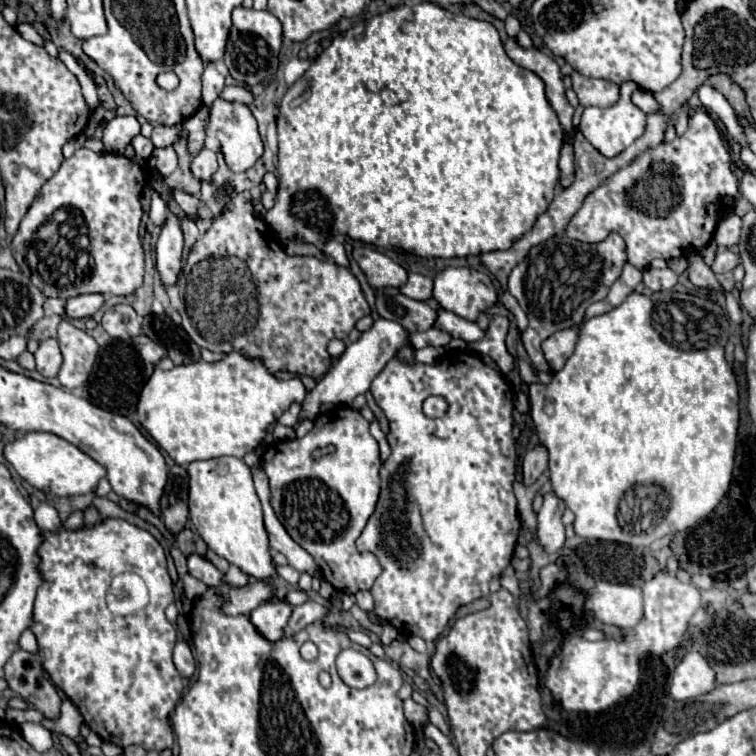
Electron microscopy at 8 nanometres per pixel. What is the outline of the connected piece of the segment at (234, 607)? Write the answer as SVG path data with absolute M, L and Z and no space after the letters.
M255 580L249 582L243 588L227 588L227 586L219 586L217 592L221 592L227 602L223 604L223 612L237 616L237 614L251 614L259 604L263 604L265 600L273 598L273 584L267 580Z

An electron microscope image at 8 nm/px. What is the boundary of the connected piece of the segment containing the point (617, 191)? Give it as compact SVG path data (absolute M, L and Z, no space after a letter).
M695 110L689 118L689 128L683 136L675 136L675 140L671 142L661 142L655 148L647 148L643 154L635 156L629 166L617 170L591 194L587 194L583 206L569 220L565 234L571 240L579 242L601 242L607 238L609 232L619 232L619 236L627 244L629 262L641 270L645 270L655 258L669 260L677 256L693 256L709 244L717 222L729 210L727 204L719 202L723 198L733 198L735 206L735 202L741 198L739 180L733 174L731 166L731 154L717 124L705 110Z

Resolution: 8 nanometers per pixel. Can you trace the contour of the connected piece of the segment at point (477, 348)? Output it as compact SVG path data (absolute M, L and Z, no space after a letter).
M491 316L485 338L475 342L475 344L469 344L471 352L491 356L503 374L509 374L515 366L513 356L509 354L509 350L505 346L507 330L509 330L509 320L505 316Z

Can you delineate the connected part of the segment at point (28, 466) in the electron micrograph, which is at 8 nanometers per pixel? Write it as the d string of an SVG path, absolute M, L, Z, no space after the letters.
M25 432L23 436L5 444L3 456L29 486L51 496L87 494L95 490L97 482L105 476L105 468L99 462L89 458L71 442L49 432Z

